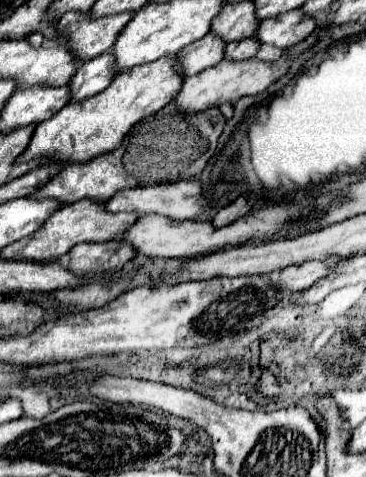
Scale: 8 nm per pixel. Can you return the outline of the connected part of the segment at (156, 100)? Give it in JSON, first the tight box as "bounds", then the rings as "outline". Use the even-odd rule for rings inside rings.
{"bounds":[20,56,184,162],"outline":[[[174,56],[160,58],[154,66],[134,66],[134,70],[126,70],[126,74],[118,74],[112,84],[94,94],[94,98],[86,98],[86,102],[78,102],[78,106],[66,104],[58,114],[50,120],[40,122],[38,130],[32,136],[28,150],[20,156],[22,162],[36,158],[36,156],[50,156],[52,162],[88,162],[100,154],[114,150],[126,132],[146,114],[154,114],[166,104],[182,88],[184,78],[174,74]]]}

